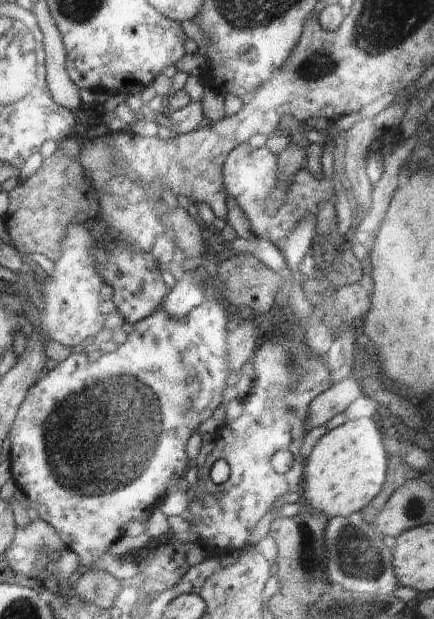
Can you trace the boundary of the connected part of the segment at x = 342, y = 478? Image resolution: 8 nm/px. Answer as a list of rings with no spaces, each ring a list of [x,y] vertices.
[[[375,418],[348,420],[329,430],[314,446],[312,453],[303,461],[305,483],[304,501],[313,512],[322,512],[328,518],[349,517],[374,499],[386,477],[390,453],[384,445],[386,435],[380,421]]]

